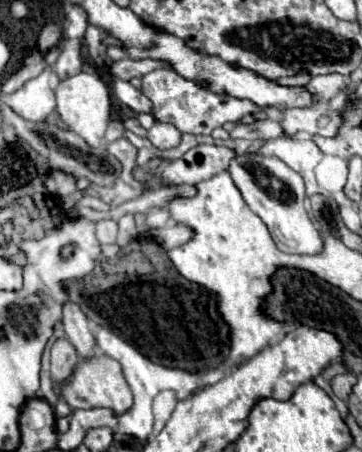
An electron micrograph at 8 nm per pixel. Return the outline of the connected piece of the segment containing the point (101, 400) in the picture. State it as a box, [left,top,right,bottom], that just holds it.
[61,354,133,414]

